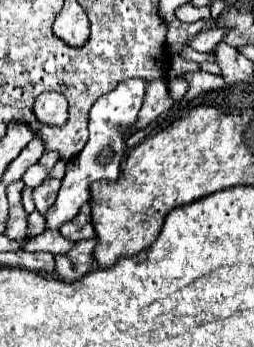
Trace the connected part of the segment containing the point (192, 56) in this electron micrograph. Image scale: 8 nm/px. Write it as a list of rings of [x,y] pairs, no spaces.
[[[186,47],[185,49],[183,49],[183,51],[180,53],[180,57],[199,64],[204,61],[215,62],[215,58],[212,53],[200,53],[190,47]]]

